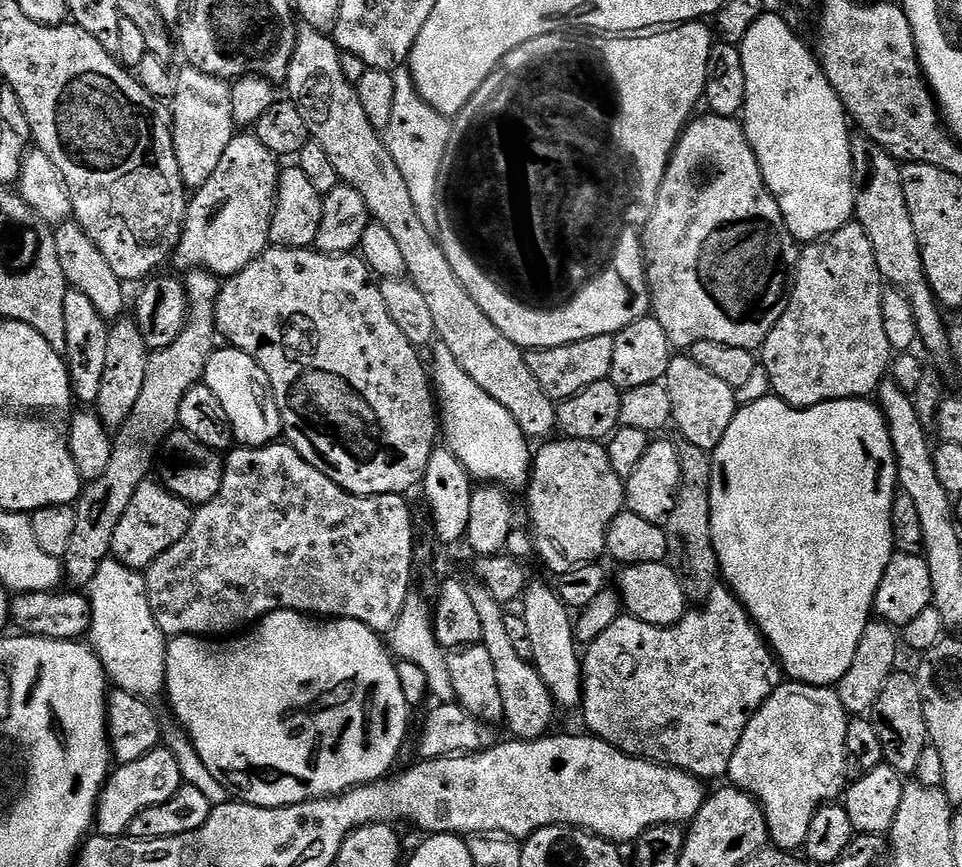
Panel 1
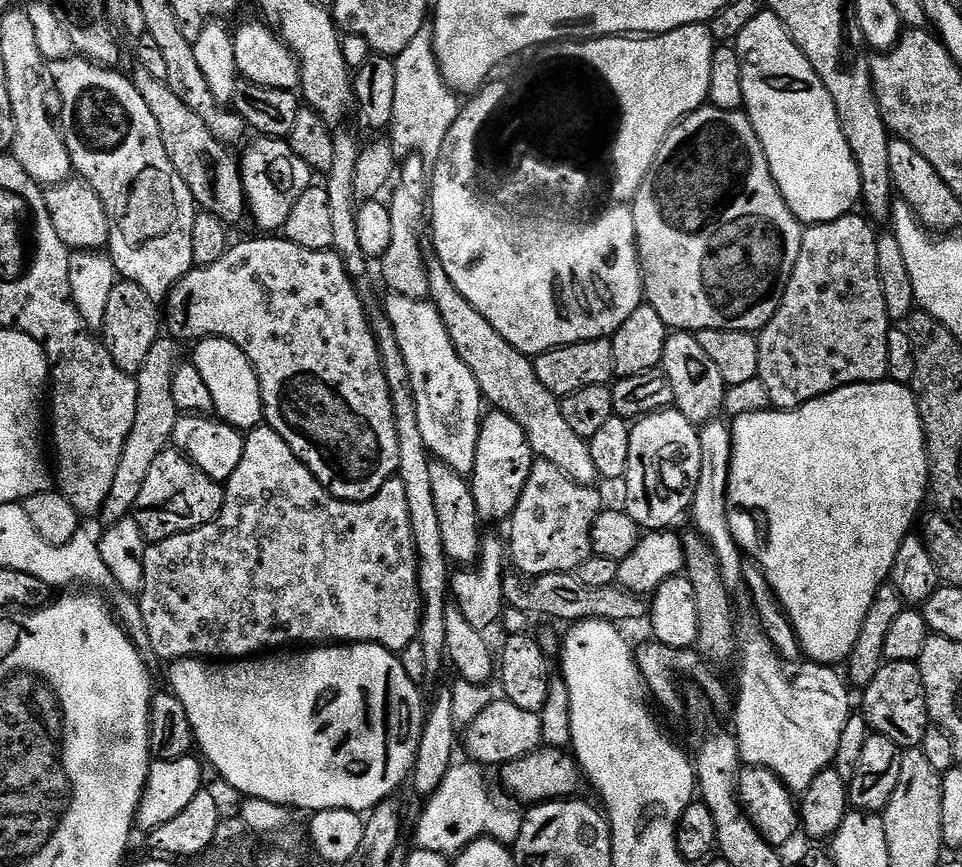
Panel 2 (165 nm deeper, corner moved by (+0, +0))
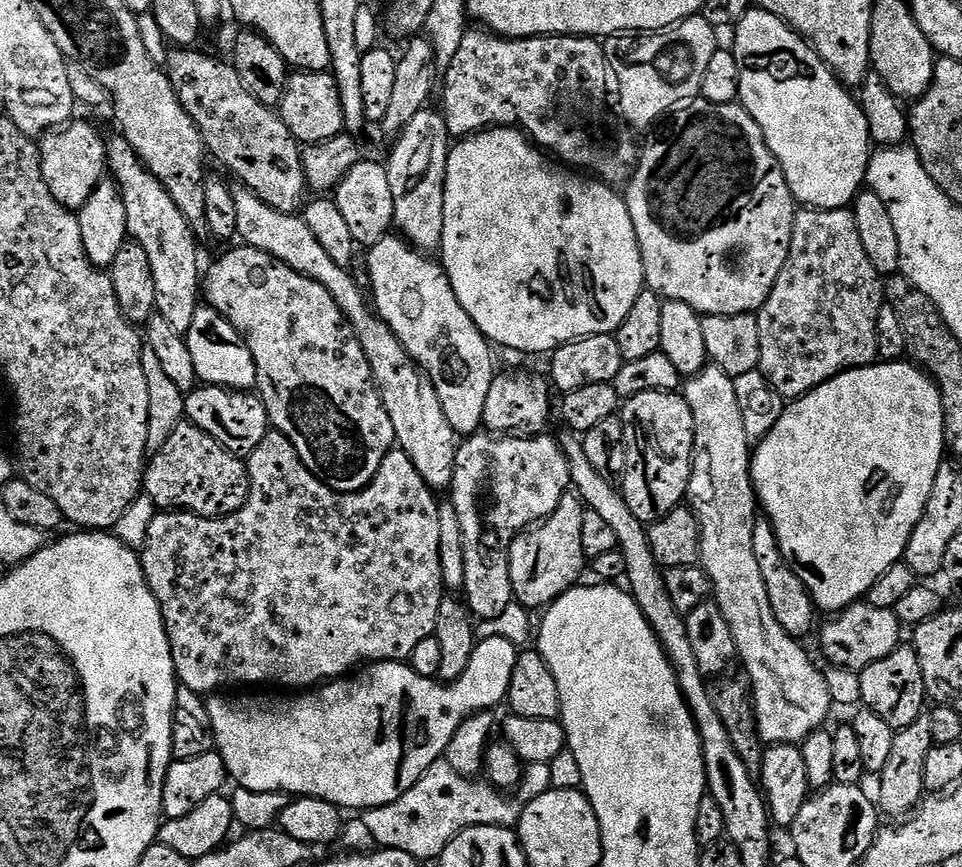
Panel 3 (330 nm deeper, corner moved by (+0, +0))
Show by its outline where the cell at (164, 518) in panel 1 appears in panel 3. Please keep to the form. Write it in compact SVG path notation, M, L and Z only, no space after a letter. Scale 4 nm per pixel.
M181 422L166 438L166 446L151 453L144 469L142 492L156 503L157 509L195 512L219 520L242 510L252 493L252 477L247 463L237 453L223 448L206 430Z

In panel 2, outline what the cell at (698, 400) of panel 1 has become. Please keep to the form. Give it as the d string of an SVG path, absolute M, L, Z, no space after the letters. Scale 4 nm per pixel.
M705 106L685 116L672 132L662 142L658 154L654 158L654 166L650 166L649 173L642 181L640 189L637 190L636 198L630 204L632 217L634 218L634 230L636 231L636 253L640 255L640 278L642 281L642 296L654 311L666 322L669 330L675 330L669 335L664 351L664 362L662 370L668 376L670 387L674 389L673 405L691 424L703 426L710 420L717 419L724 407L724 394L726 385L722 373L716 365L702 350L702 342L698 342L695 333L702 330L742 330L753 334L759 333L760 329L766 327L770 318L778 310L778 306L784 297L786 286L790 282L790 274L794 274L794 266L798 262L798 254L802 250L802 238L804 228L796 215L786 206L778 186L774 182L774 174L770 170L770 162L762 150L762 142L758 142L758 134L754 126L743 111L731 112L730 110L718 110L711 106Z

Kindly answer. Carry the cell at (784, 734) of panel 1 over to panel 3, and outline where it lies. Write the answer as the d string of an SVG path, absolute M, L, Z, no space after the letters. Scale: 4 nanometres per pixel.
M706 366L683 385L682 395L694 414L696 427L696 450L692 454L692 477L688 483L687 499L700 524L699 567L712 579L714 603L722 610L722 618L726 618L730 634L734 634L737 657L742 664L744 660L744 668L748 671L746 676L750 681L752 699L756 702L756 721L761 741L768 746L803 745L809 734L821 731L827 725L824 723L832 712L832 692L828 689L827 678L804 653L804 648L800 645L803 643L797 637L786 634L782 626L778 626L774 601L766 590L766 582L758 566L754 550L758 501L756 487L752 484L752 452L750 441L746 438L746 426L742 424L742 410L738 410L735 379L725 374L721 368Z

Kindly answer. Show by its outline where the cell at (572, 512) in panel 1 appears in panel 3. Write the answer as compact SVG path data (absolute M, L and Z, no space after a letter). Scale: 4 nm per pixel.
M569 494L558 502L558 510L550 514L539 524L518 532L514 542L508 551L508 565L510 566L510 586L515 603L529 610L547 609L564 592L577 587L581 583L580 575L586 572L586 557L582 550L582 520L586 511L586 505L579 496Z

